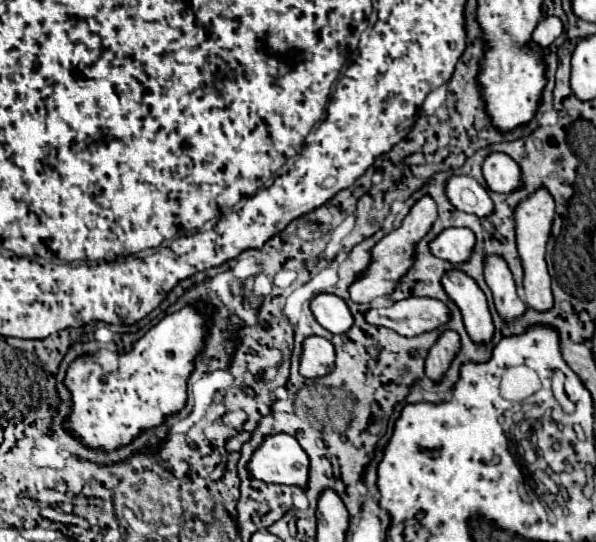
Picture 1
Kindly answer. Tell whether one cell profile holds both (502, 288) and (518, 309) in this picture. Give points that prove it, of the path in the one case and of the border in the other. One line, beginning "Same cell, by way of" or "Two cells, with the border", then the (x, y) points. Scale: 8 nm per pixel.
Same cell, by way of (508, 296), (517, 309)

